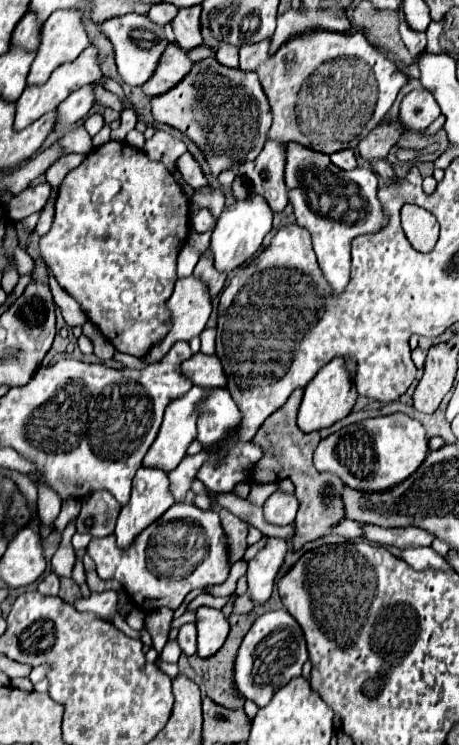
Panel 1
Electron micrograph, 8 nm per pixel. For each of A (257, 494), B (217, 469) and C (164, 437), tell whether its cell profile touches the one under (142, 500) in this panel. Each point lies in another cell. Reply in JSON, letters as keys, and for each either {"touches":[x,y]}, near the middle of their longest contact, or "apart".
{"A":"apart","B":"apart","C":{"touches":[156,468]}}

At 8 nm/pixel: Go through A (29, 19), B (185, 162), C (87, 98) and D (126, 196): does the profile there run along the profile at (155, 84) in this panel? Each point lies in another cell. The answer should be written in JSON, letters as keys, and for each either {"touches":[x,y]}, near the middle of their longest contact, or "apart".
{"A":"apart","B":"apart","C":"apart","D":"apart"}

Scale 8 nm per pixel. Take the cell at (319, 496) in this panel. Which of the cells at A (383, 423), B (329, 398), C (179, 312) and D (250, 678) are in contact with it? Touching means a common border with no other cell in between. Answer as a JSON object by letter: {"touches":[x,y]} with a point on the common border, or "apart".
{"A":{"touches":[325,471]},"B":{"touches":[297,413]},"C":"apart","D":"apart"}

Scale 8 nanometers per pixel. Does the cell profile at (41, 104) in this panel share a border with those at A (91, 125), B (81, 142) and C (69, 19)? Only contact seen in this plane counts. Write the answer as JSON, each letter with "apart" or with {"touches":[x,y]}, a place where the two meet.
{"A":"apart","B":"apart","C":{"touches":[59,66]}}

